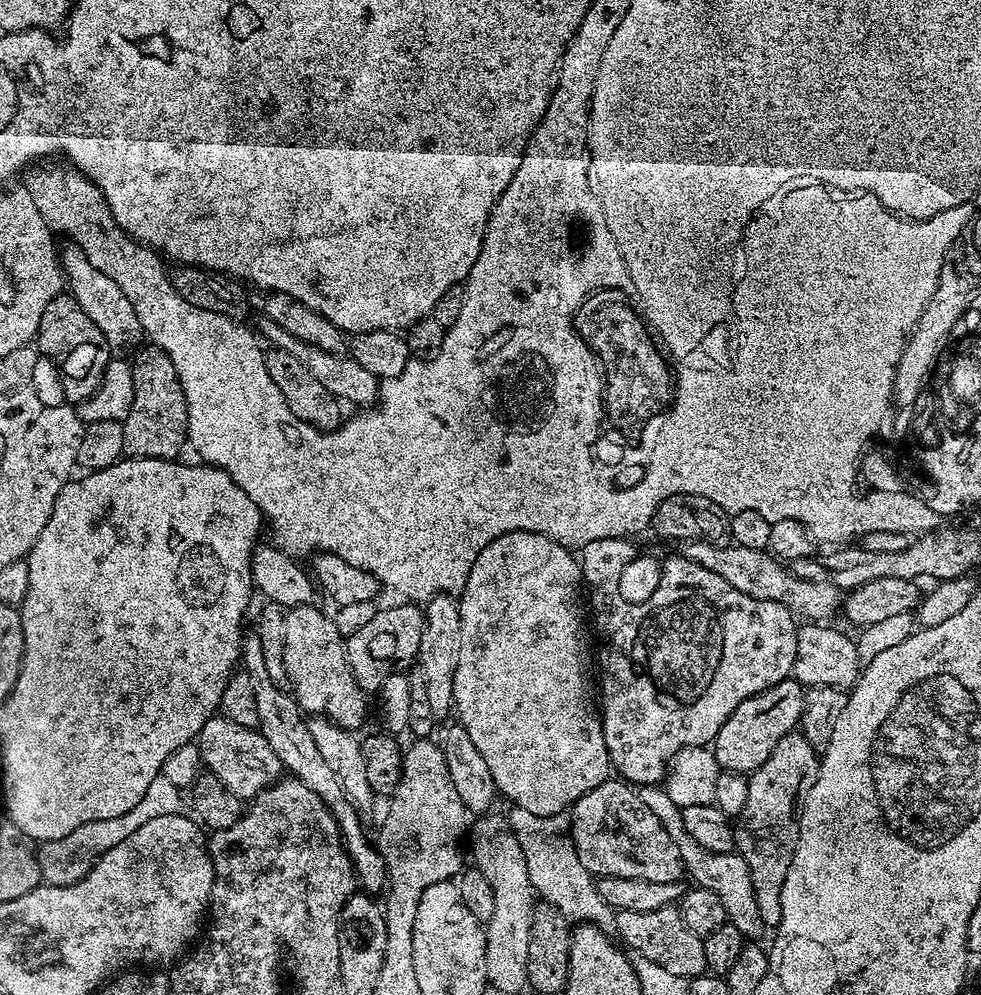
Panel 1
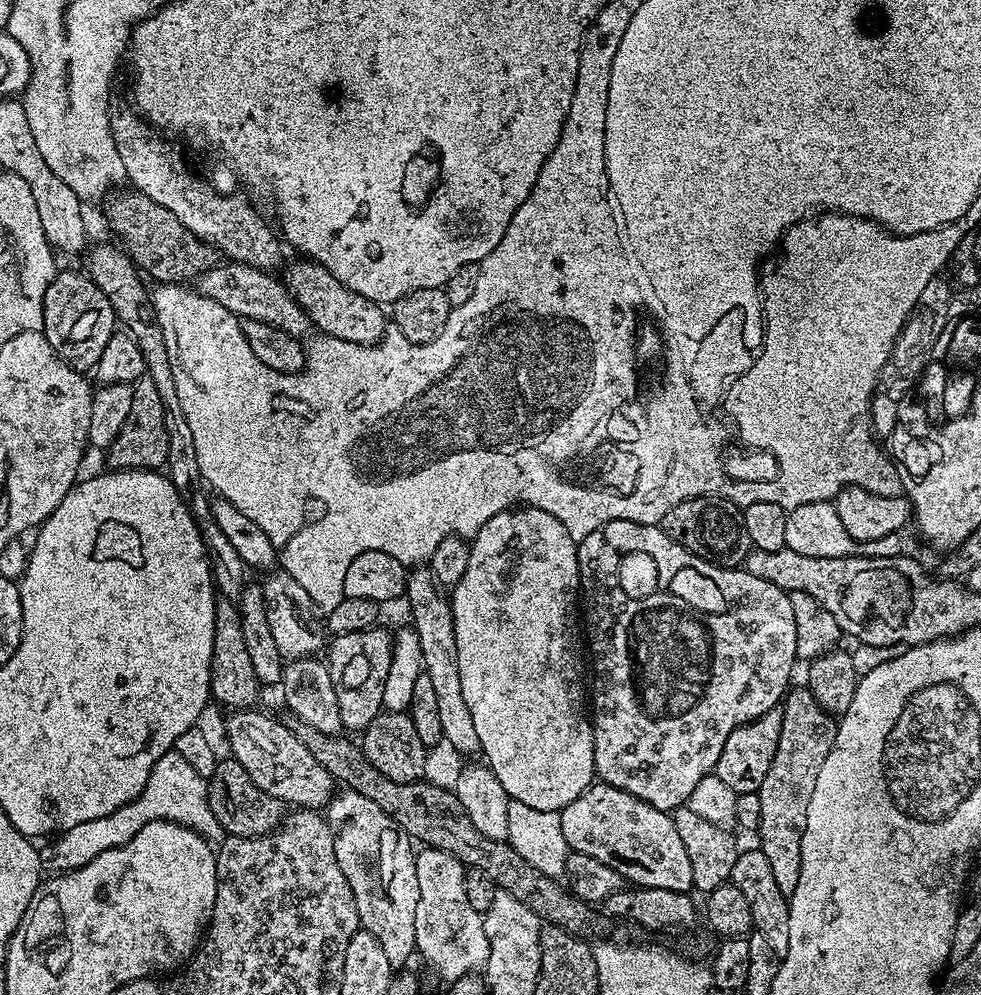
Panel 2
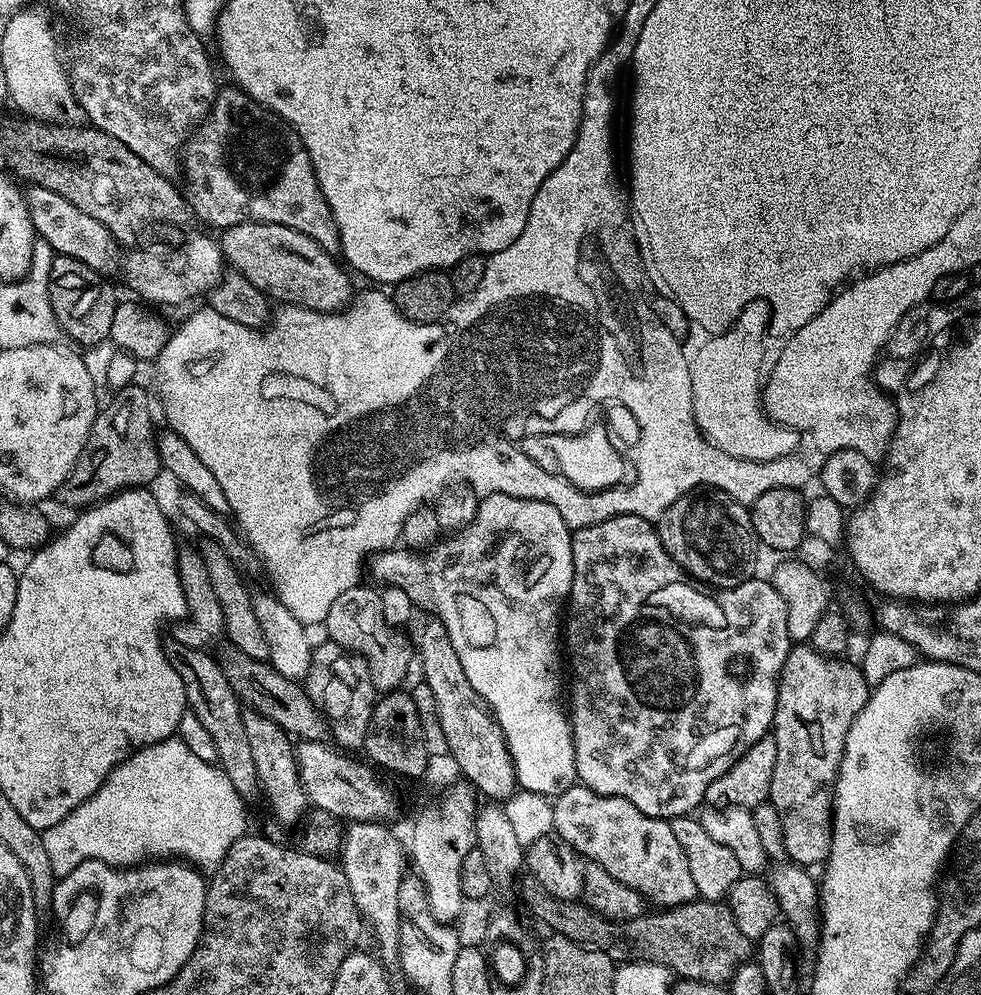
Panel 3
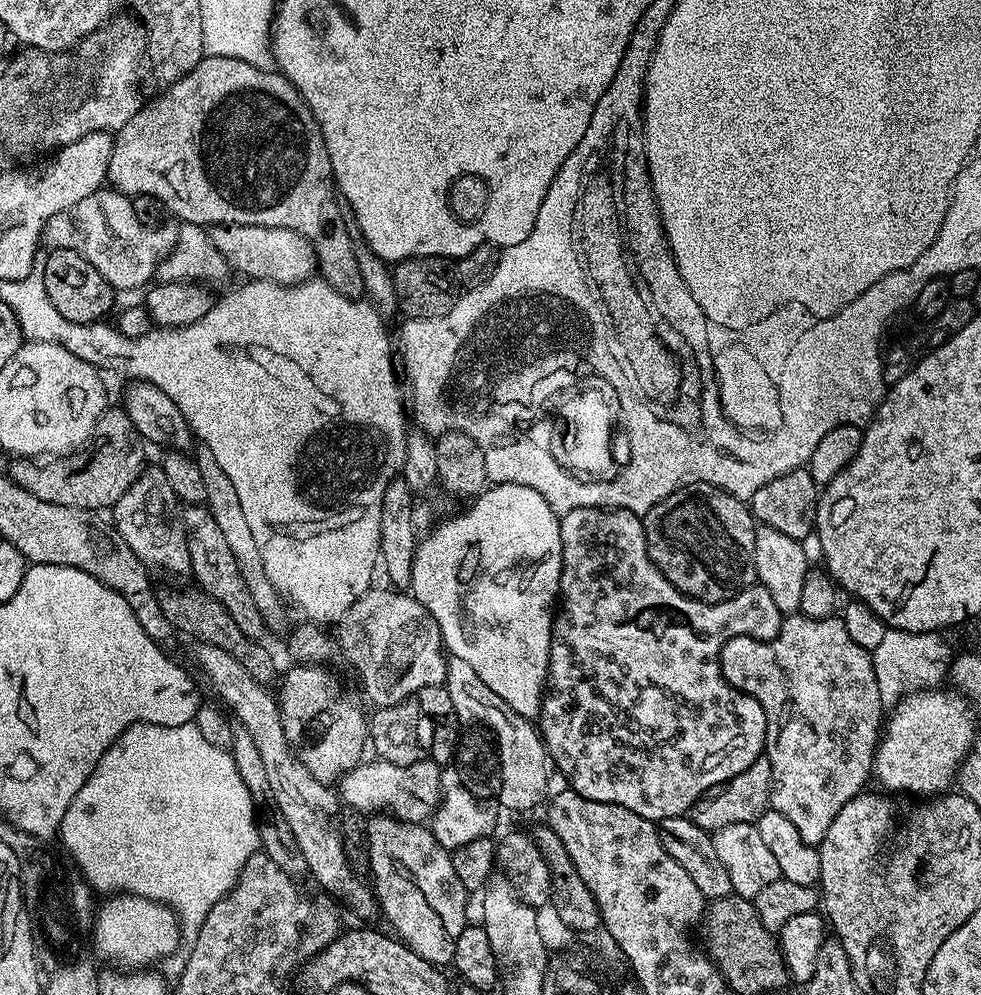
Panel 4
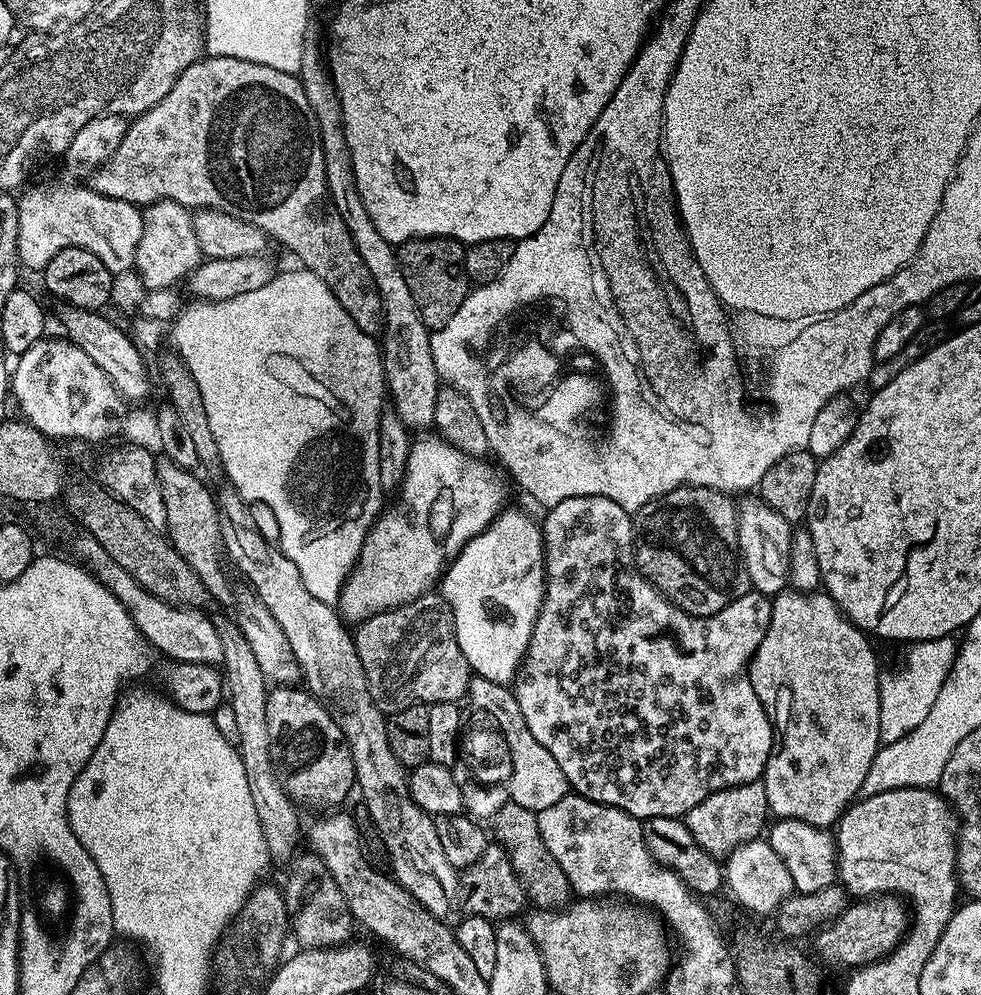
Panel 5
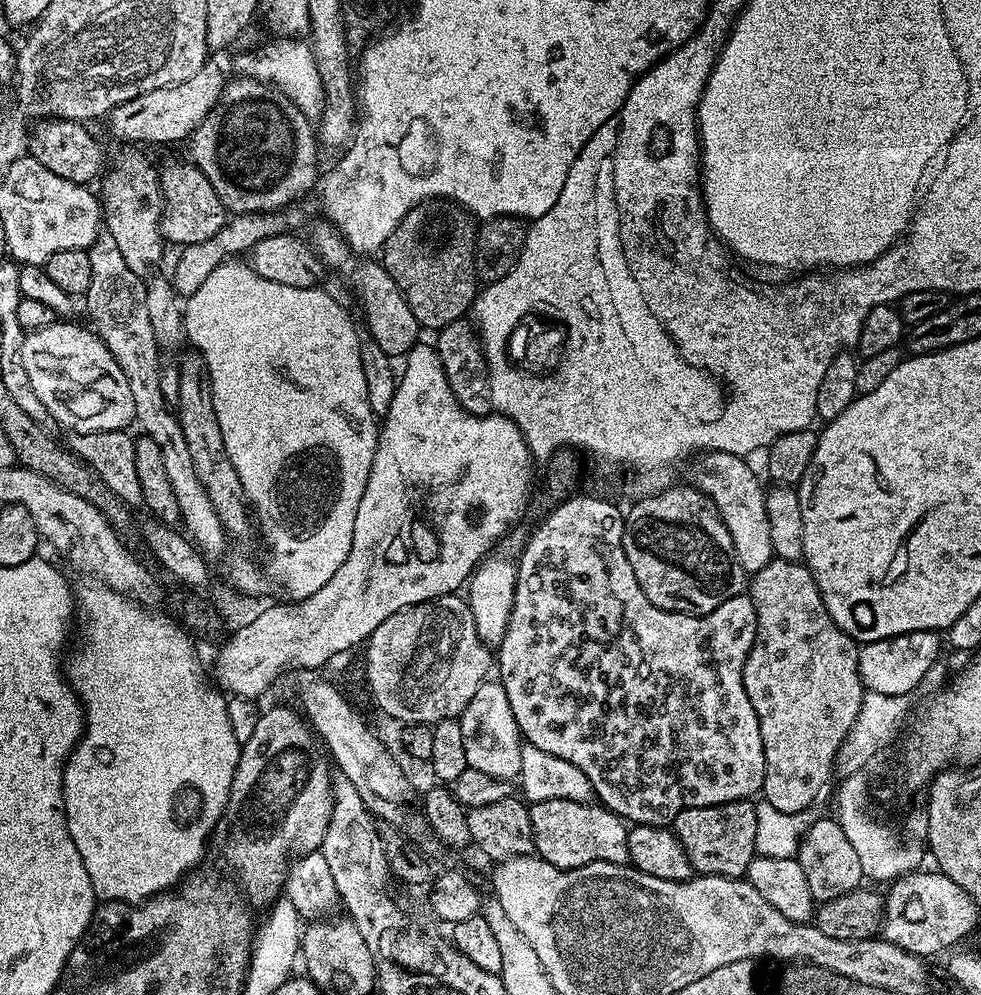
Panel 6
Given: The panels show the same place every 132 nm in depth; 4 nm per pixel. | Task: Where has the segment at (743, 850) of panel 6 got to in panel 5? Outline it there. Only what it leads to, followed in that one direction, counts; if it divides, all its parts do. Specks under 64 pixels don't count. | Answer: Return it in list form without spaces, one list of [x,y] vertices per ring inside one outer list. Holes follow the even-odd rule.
[[[751,780],[736,788],[723,788],[698,802],[698,806],[694,806],[694,810],[687,812],[682,819],[690,834],[694,834],[694,842],[698,842],[706,854],[726,858],[735,848],[757,839],[765,831],[770,820],[766,786],[760,780]]]

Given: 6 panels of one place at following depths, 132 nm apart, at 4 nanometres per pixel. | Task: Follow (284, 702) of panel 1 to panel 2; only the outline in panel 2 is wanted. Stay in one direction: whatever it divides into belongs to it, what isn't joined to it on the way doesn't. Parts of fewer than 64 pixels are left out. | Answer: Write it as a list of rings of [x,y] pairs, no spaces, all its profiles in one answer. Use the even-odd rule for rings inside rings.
[[[343,789],[335,793],[324,814],[334,838],[338,866],[354,894],[361,929],[374,935],[394,970],[403,969],[416,952],[414,917],[421,896],[411,837],[370,798],[357,791]]]

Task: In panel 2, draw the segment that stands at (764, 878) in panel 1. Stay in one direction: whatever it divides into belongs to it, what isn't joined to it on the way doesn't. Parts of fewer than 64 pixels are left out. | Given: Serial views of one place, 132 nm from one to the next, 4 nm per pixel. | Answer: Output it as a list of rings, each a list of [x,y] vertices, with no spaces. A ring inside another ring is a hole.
[[[793,687],[782,701],[782,738],[778,738],[778,750],[770,771],[760,787],[762,818],[758,829],[759,851],[774,870],[774,882],[778,882],[781,897],[791,896],[798,886],[798,874],[802,862],[802,834],[806,826],[806,806],[810,806],[810,794],[814,794],[814,782],[818,782],[818,770],[834,746],[837,721],[818,706],[807,687]]]

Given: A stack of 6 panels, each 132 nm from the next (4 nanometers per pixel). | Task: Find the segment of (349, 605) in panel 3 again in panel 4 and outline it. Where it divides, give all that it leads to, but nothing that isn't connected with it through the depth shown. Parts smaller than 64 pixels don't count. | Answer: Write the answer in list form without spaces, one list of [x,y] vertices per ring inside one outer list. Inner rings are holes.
[[[373,587],[338,622],[339,651],[344,651],[360,675],[360,684],[376,708],[413,699],[426,686],[443,684],[448,673],[448,656],[438,622],[407,591],[387,591]]]

